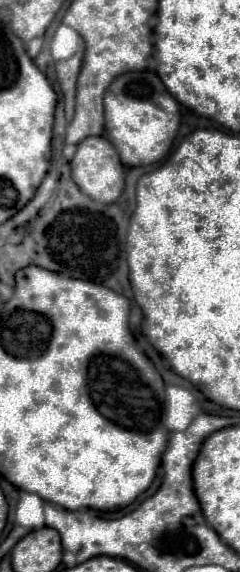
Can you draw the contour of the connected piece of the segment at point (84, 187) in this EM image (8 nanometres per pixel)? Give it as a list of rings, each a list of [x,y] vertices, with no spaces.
[[[88,136],[78,144],[78,150],[70,162],[72,166],[72,180],[78,188],[90,196],[92,200],[112,204],[120,198],[124,190],[124,164],[118,158],[118,152],[104,136]]]

